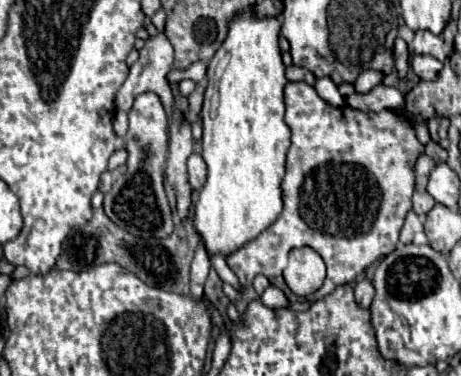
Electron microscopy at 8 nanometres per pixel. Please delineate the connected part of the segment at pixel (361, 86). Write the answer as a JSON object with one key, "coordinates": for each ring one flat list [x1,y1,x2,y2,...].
{"coordinates":[[362,70,360,76,354,82,354,88,356,88,356,92,370,92,382,80,384,80,382,72,378,72,378,70]]}

